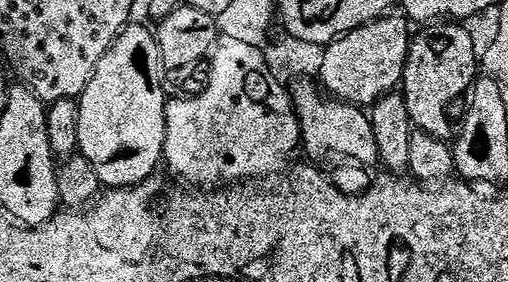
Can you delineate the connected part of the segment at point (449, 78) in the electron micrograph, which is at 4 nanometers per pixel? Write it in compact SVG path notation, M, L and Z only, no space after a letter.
M432 23L421 29L424 30L417 37L415 34L411 38L408 47L402 96L413 126L434 138L446 141L454 133L453 122L448 118L448 109L471 90L478 76L478 55L463 24Z

